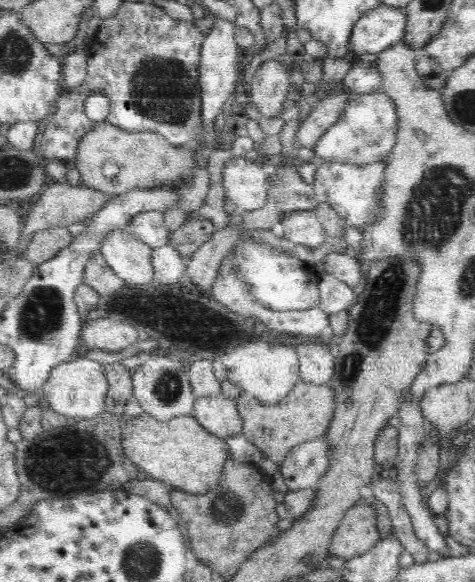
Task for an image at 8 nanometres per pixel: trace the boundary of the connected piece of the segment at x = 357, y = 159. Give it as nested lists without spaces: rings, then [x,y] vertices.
[[[378,91],[370,94],[350,94],[340,119],[331,125],[315,143],[315,159],[324,162],[342,162],[364,165],[386,162],[391,149],[396,145],[398,116],[394,102],[388,95]]]

